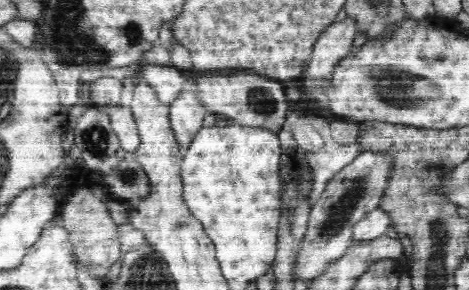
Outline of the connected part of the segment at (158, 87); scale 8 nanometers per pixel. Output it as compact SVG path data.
M147 62L142 64L138 77L139 80L144 79L148 82L156 92L158 99L166 105L170 105L172 101L180 97L188 78L183 70L174 65L158 66Z

